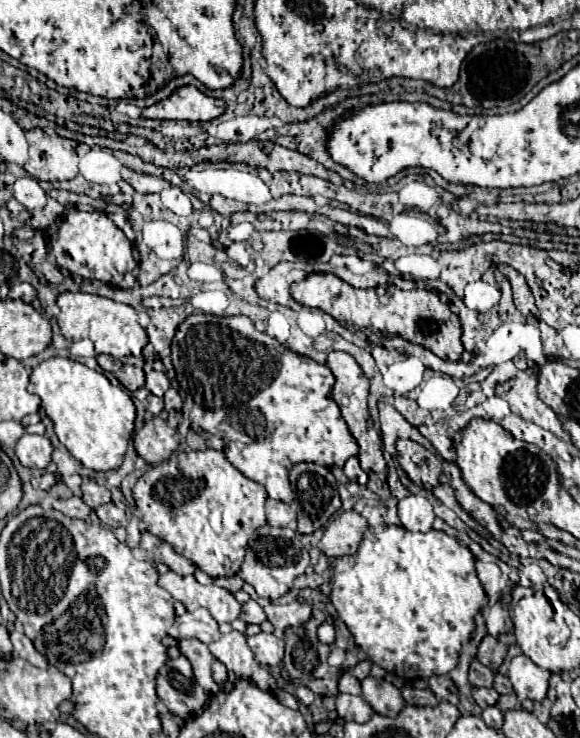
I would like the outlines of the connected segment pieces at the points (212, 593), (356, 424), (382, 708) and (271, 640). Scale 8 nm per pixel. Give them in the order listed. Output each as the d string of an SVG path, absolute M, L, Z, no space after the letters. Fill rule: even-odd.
M168 571L166 575L160 575L160 585L176 599L186 605L188 611L194 611L198 607L208 607L212 617L218 623L222 634L229 633L232 630L230 623L238 619L242 605L236 601L236 597L218 587L218 585L200 585L194 575L180 577L174 571Z
M330 351L328 353L328 367L332 369L334 377L336 377L336 385L334 385L334 391L332 391L332 399L338 403L340 411L342 411L342 417L346 419L348 427L350 427L350 433L354 435L354 439L358 441L360 445L360 453L358 453L358 459L360 459L360 465L364 467L364 471L374 471L374 473L380 473L386 469L386 461L382 457L382 439L378 435L378 431L374 429L374 423L372 423L372 417L370 417L370 411L368 411L368 377L364 375L362 367L356 363L356 359L344 351Z
M366 677L362 681L362 697L368 701L368 705L376 713L386 715L386 717L396 717L404 707L400 689L384 679Z
M258 633L258 635L248 637L248 647L252 649L252 653L260 665L276 667L282 663L284 641L272 633Z

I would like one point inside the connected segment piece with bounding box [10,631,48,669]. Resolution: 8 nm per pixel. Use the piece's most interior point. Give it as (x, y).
(23, 646)

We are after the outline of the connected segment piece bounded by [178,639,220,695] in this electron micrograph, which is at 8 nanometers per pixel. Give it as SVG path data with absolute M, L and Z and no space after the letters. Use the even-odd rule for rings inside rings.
M184 639L180 641L180 651L182 655L188 657L188 661L192 663L192 669L194 669L194 675L196 675L196 681L204 687L204 691L208 695L216 695L220 691L220 687L214 683L212 679L212 663L214 663L214 657L208 649L208 645L200 643L198 639Z

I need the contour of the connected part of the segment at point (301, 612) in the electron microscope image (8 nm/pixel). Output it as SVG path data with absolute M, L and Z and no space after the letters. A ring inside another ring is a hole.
M292 601L288 605L276 605L276 603L270 603L264 607L264 613L268 617L268 621L274 625L274 629L278 633L282 633L286 627L290 625L300 625L300 623L306 623L312 615L312 609L310 605L304 601Z

